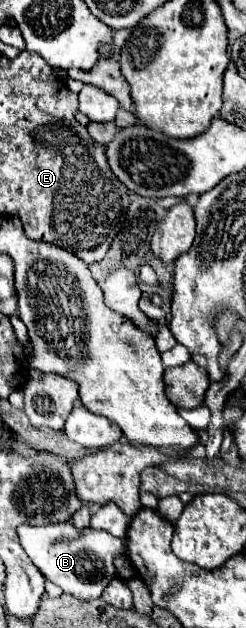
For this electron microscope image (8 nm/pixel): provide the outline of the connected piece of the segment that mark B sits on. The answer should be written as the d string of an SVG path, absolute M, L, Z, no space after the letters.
M72 522L64 524L46 524L46 526L18 526L20 544L30 556L30 560L40 568L46 580L60 586L66 594L78 596L82 600L100 598L102 590L110 584L114 574L112 558L114 554L124 554L126 544L120 538L110 538L102 530L82 530L78 532Z

